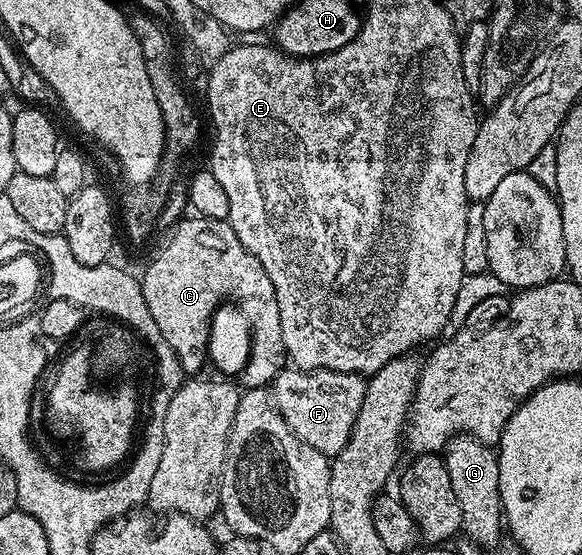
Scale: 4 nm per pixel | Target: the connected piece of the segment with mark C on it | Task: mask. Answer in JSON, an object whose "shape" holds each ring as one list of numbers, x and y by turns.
{"shape":[[198,214,192,215,190,218,184,218,174,225,175,233,167,240,167,245,160,250,159,256,155,256,151,260,151,265,144,270,141,275,141,283,143,293,145,294,145,306,149,306,149,314,153,314,153,322,157,322,157,330,161,330,161,334,165,338,165,342,169,342,169,346,175,351,175,356,179,359,179,365,183,367,184,373,195,374,199,367,205,364,205,353,208,351,208,333,211,317,218,310,219,306,224,302,234,302,238,305,240,311,243,312,248,324,251,327,251,353,248,356,247,365,244,366,241,373,241,384,244,389,249,388,267,388,271,381,275,379,278,372,282,372,288,363,287,351,285,350,285,338,281,338,281,310,277,306,277,290,273,290,273,282,269,282,269,274,265,274,265,270,261,266,261,262,257,258,253,258,253,254,249,254,249,250,245,250,245,246,241,246,241,238,237,238,237,234,231,228,226,220,208,220,206,216]]}

